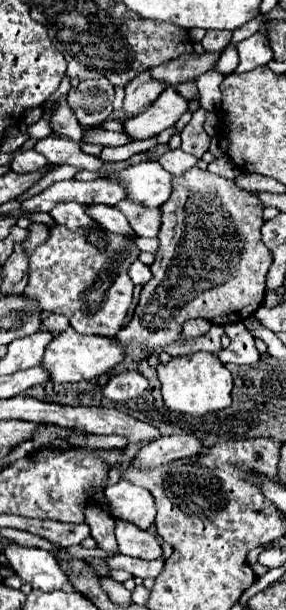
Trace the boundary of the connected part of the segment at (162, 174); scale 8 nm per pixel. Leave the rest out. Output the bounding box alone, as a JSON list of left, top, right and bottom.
[103,161,171,207]

